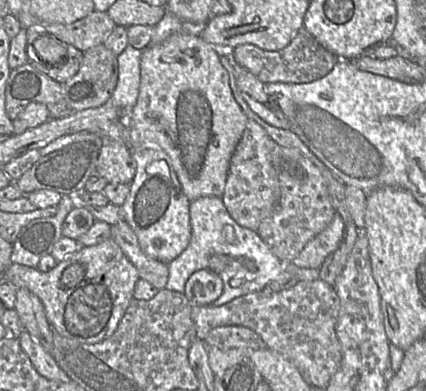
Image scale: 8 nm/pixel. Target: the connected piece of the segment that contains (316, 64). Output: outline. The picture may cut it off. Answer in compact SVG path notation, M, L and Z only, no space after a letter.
M303 28L294 35L286 47L277 51L263 50L253 44L239 45L234 48L234 59L263 84L274 82L309 83L326 76L339 60L344 60L324 48Z

